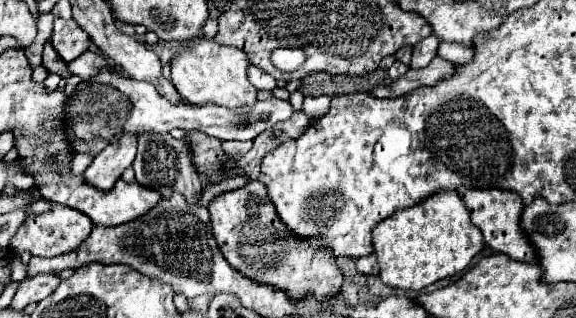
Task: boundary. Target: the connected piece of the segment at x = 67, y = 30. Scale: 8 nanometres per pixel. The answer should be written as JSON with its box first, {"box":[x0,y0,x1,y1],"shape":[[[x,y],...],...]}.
{"box":[52,19,90,63],"shape":[[[56,19],[54,21],[54,33],[52,33],[52,45],[58,51],[58,55],[68,63],[78,59],[84,51],[90,47],[88,33],[74,21],[74,19]]]}

